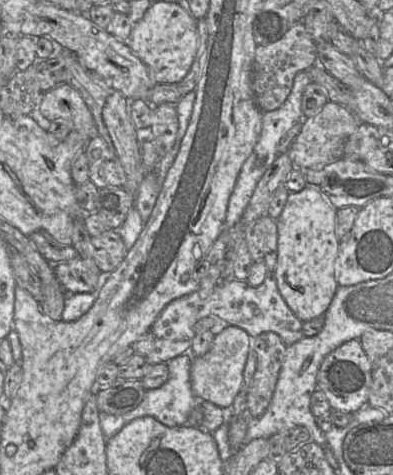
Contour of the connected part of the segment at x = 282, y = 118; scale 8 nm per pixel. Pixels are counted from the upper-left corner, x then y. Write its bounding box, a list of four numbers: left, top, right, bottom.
[223,71,312,229]

